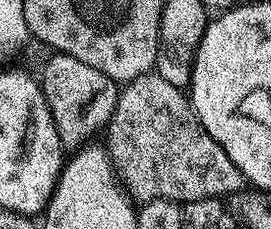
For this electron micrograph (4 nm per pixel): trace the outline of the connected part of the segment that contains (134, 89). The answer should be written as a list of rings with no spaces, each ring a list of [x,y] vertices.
[[[156,72],[139,75],[121,89],[118,104],[105,129],[105,147],[116,179],[127,196],[136,203],[153,200],[173,200],[181,204],[197,200],[215,200],[234,195],[244,189],[246,180],[229,159],[229,154],[210,137],[197,118],[190,97],[180,88],[167,82]]]

